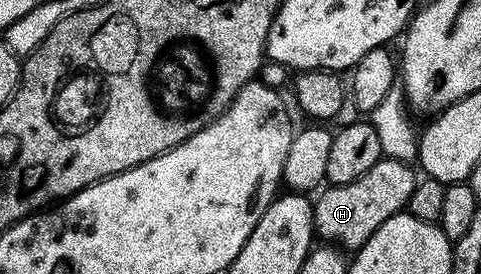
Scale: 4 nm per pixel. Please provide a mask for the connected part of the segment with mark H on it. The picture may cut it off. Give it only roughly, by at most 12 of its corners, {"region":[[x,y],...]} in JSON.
{"region":[[384,157],[354,183],[325,188],[315,236],[359,250],[407,206],[418,182]]}

